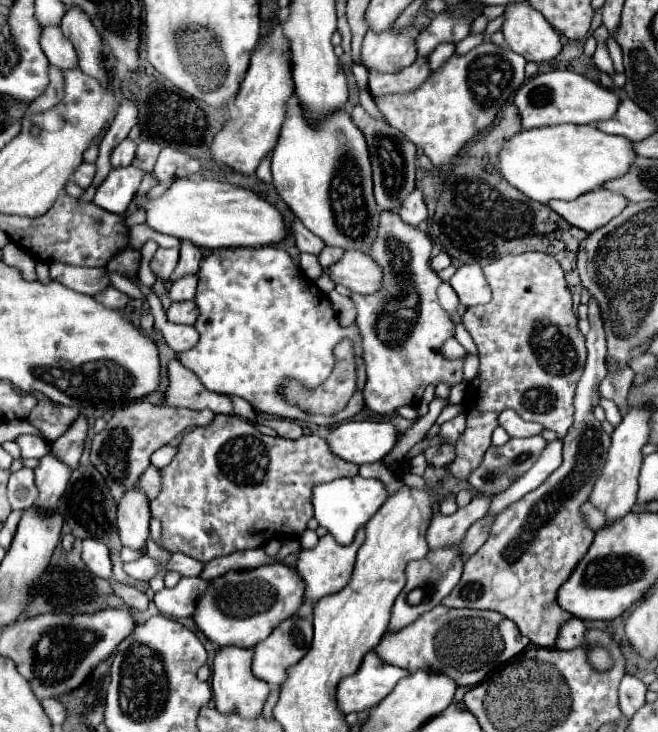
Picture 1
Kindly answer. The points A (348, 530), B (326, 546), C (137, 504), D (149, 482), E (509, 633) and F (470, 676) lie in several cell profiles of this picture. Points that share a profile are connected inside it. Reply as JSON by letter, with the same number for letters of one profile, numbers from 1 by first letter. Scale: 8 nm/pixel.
{"A":1,"B":2,"C":3,"D":4,"E":5,"F":5}

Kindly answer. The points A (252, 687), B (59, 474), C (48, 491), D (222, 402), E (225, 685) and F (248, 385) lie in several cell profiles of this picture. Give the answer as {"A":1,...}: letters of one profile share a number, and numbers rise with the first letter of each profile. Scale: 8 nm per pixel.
{"A":1,"B":2,"C":2,"D":3,"E":1,"F":4}

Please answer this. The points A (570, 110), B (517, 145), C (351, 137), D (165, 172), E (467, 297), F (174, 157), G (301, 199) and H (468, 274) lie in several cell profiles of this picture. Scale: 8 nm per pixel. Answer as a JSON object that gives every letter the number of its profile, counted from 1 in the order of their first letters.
{"A":1,"B":2,"C":3,"D":4,"E":5,"F":4,"G":3,"H":5}

